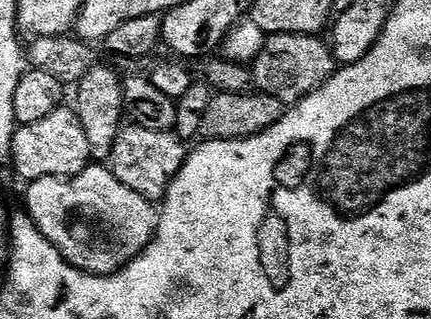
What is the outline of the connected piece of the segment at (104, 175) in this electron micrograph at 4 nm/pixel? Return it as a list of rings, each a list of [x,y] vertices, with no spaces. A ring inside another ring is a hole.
[[[109,166],[87,167],[78,175],[63,177],[44,177],[35,179],[29,184],[26,199],[30,202],[28,214],[38,226],[39,233],[54,247],[62,252],[62,256],[76,268],[94,273],[98,268],[98,251],[132,251],[139,256],[150,246],[156,230],[156,211],[151,200],[140,193],[128,189],[119,181]]]

